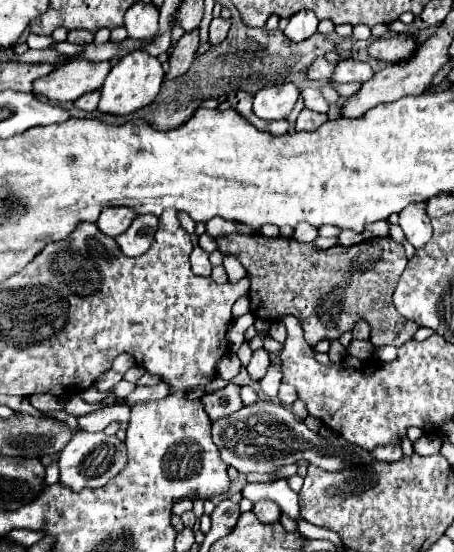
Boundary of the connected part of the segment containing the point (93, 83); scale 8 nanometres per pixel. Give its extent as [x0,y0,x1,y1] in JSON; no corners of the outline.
[35,58,109,104]

